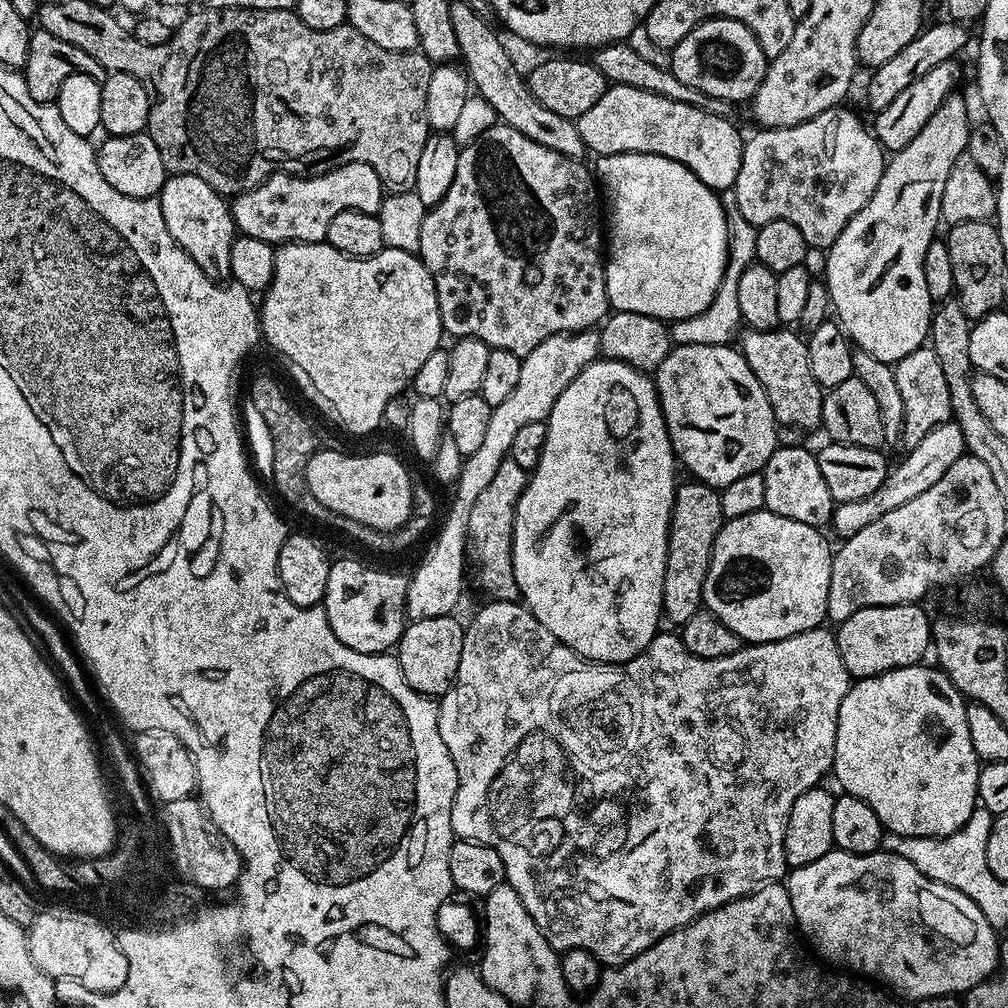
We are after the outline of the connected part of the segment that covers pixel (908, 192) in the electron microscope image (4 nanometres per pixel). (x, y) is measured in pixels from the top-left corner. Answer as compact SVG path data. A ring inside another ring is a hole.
M953 94L944 102L944 107L934 110L930 122L918 130L914 142L895 153L887 161L878 190L846 222L842 234L827 249L827 260L822 280L827 285L827 296L834 316L848 334L849 341L857 349L878 358L882 362L895 365L897 360L906 358L918 350L928 340L928 327L932 324L934 302L926 290L926 274L922 274L922 262L926 250L937 235L937 224L941 221L942 190L946 190L946 178L954 170L954 162L965 155L968 146L968 104L959 94Z

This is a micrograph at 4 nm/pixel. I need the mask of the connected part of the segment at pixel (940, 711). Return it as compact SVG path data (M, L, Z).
M923 663L911 664L909 668L899 668L893 672L884 672L880 676L865 676L857 679L842 698L842 706L838 710L838 726L836 727L836 745L832 759L832 772L840 778L845 793L870 806L874 814L878 814L881 824L887 831L903 836L949 836L954 834L970 818L970 814L978 807L978 778L982 761L974 754L974 746L970 742L970 726L966 726L966 700L959 690L952 685L946 673L939 667L924 668Z

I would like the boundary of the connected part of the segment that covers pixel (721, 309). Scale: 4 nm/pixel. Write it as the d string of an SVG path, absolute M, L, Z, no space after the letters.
M731 188L723 189L719 193L720 204L724 210L724 216L727 219L728 230L728 262L724 267L723 280L719 284L719 288L716 291L715 298L712 299L710 306L706 311L700 312L698 315L691 316L689 319L675 321L669 327L669 336L673 340L675 345L718 345L728 344L737 335L739 328L742 324L741 311L738 305L738 281L742 276L743 270L746 270L756 258L756 240L757 240L757 227L752 224L748 219L743 218L742 212L738 207L738 198L736 190Z

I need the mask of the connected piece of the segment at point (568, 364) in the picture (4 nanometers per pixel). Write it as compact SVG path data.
M599 331L563 332L557 336L546 338L546 342L538 342L530 354L522 358L522 371L518 378L518 386L496 408L491 409L486 422L486 434L478 450L467 453L464 465L460 467L460 479L454 485L456 497L452 500L452 509L436 536L436 541L424 552L416 573L408 580L404 610L409 621L422 618L438 618L455 613L456 603L464 592L464 568L466 572L466 537L468 535L468 519L478 494L486 490L486 485L494 478L498 466L509 459L514 438L518 430L529 422L547 421L550 410L554 410L554 402L558 402L558 394L586 370L600 356Z

